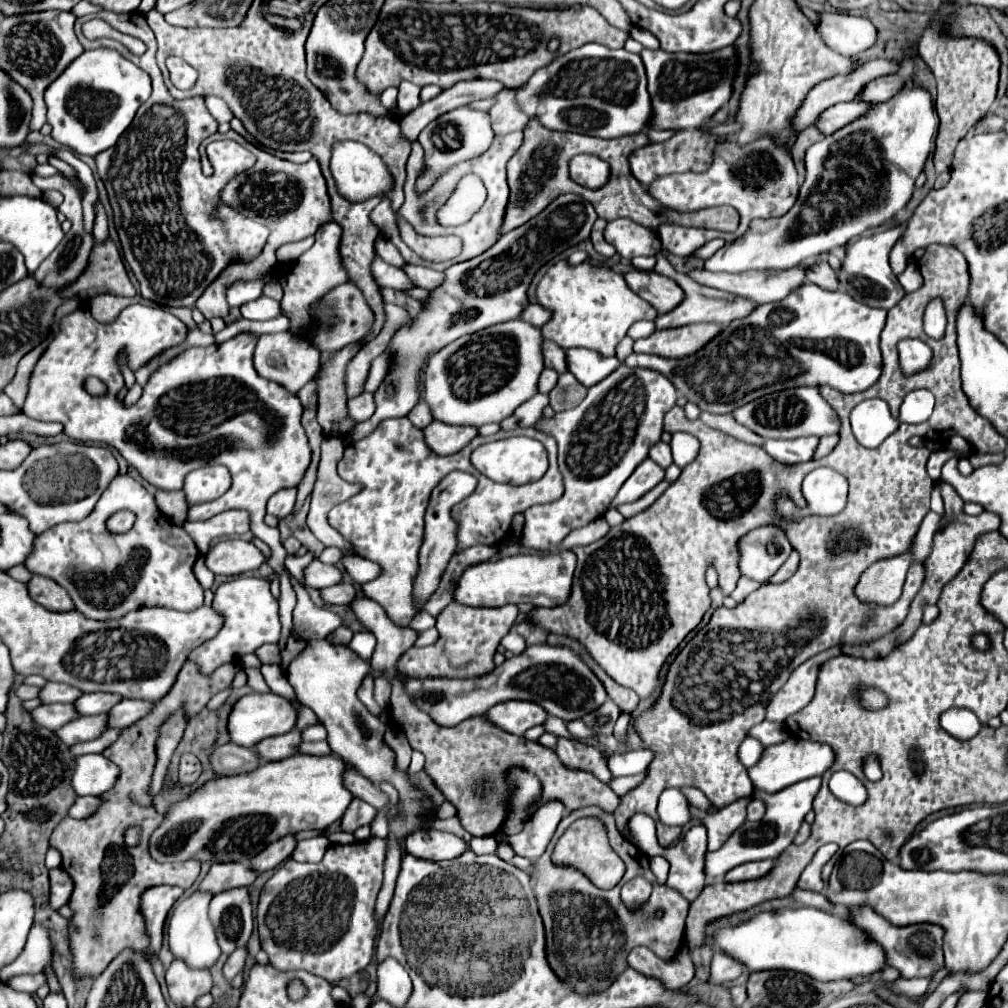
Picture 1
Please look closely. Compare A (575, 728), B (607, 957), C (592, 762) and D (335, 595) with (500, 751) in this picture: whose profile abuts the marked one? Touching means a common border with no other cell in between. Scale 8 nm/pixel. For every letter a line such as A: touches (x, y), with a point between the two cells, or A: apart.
A: apart
B: touches (591, 805)
C: touches (577, 769)
D: apart

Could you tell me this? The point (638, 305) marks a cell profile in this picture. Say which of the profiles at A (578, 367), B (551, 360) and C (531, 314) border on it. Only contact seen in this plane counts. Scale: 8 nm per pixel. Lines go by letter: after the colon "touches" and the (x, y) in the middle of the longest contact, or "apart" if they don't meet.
A: touches (591, 349)
B: touches (555, 343)
C: touches (547, 310)

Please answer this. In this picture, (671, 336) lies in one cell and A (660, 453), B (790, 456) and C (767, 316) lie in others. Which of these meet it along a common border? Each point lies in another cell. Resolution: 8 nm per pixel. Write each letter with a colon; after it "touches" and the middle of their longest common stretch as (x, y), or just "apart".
A: apart
B: apart
C: touches (683, 355)

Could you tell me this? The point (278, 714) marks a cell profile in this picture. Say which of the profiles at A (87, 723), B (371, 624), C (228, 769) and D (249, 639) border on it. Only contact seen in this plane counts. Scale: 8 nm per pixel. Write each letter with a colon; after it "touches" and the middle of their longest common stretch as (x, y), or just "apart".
A: apart
B: apart
C: touches (240, 745)
D: apart

